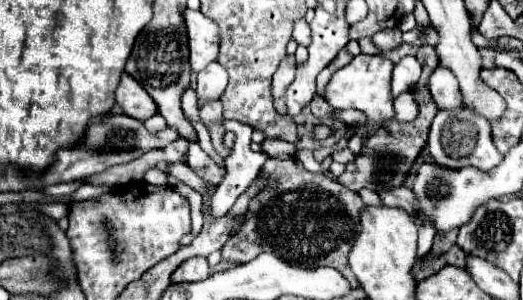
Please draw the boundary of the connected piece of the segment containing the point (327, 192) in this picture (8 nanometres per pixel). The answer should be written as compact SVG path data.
M296 156L286 160L268 158L262 176L274 176L280 188L264 188L252 200L242 224L234 228L222 246L222 262L250 262L262 252L274 252L292 266L332 266L348 280L354 274L348 266L350 240L358 234L358 212L364 208L360 196L340 182L308 172Z

